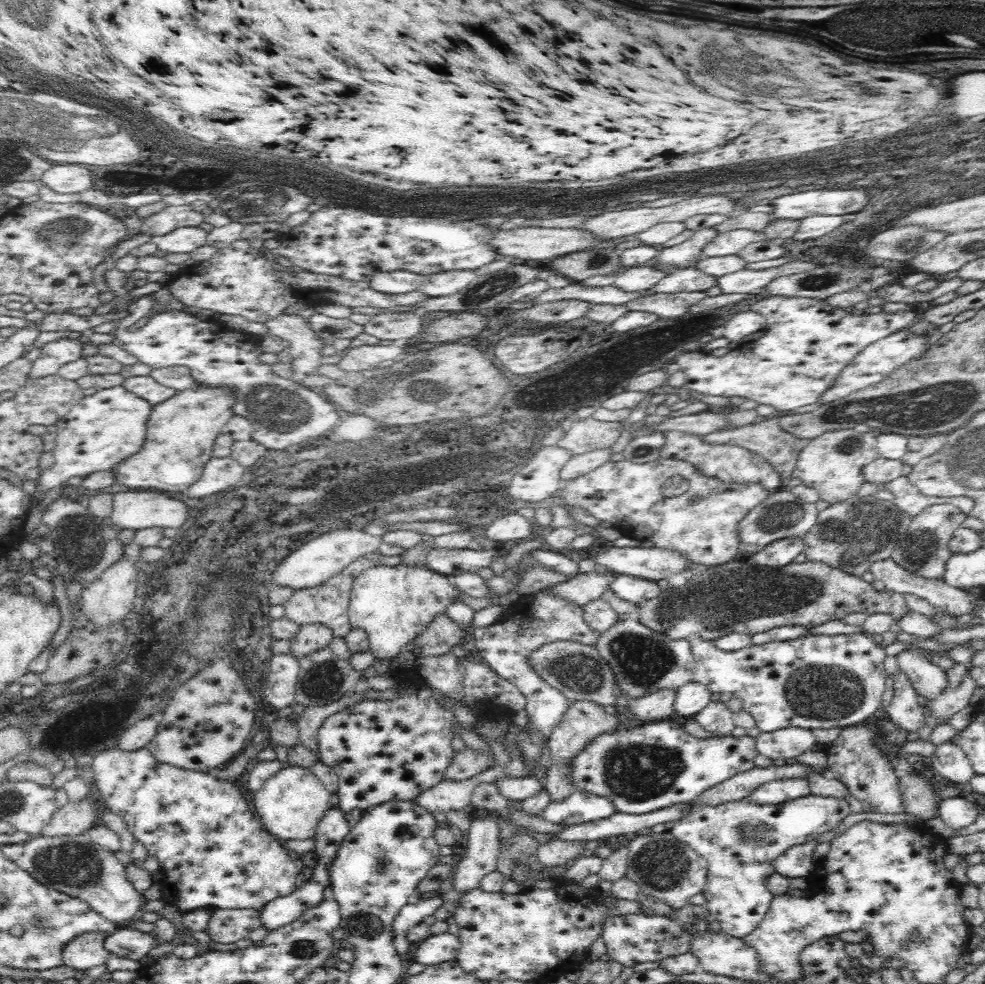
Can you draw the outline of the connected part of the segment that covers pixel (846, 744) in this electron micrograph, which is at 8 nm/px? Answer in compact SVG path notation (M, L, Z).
M872 724L848 726L842 729L840 736L824 745L828 756L828 767L841 781L848 793L861 802L863 812L880 812L880 814L902 814L905 808L899 790L899 778L895 773L889 754L879 744L877 728Z

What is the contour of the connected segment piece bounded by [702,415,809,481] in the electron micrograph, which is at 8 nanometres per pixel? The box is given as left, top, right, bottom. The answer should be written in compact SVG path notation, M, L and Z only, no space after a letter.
M778 415L770 418L758 419L757 421L732 429L718 430L712 434L702 436L702 441L707 443L722 443L726 445L740 446L752 452L762 455L776 472L779 472L782 480L788 481L793 470L796 468L799 452L808 444L809 439L800 439L784 432L778 424Z

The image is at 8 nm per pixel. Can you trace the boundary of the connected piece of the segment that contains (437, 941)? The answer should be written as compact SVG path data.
M448 931L436 935L431 934L415 951L413 961L426 966L434 966L454 960L460 948L459 944L458 935L448 933Z

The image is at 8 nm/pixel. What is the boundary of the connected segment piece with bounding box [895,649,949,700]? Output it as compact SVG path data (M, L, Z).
M903 650L896 656L900 669L912 683L914 690L920 696L934 700L949 687L946 671L934 663L930 663L916 650Z

